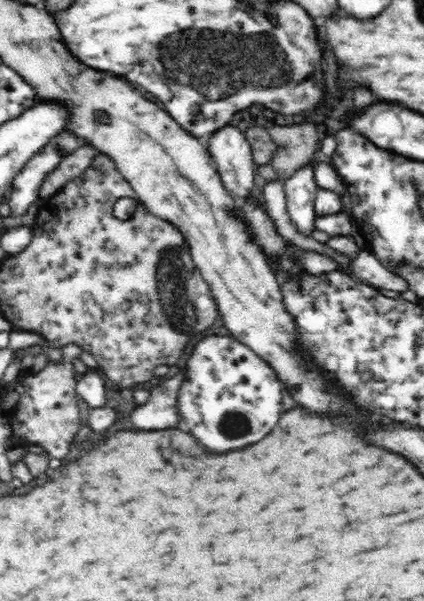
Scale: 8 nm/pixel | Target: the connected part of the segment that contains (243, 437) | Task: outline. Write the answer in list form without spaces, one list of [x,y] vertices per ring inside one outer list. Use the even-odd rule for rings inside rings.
[[[207,337],[191,347],[190,357],[184,370],[185,381],[178,391],[177,412],[181,420],[176,428],[192,433],[194,437],[203,439],[211,451],[231,451],[231,447],[243,447],[243,443],[257,443],[275,427],[279,415],[283,415],[282,381],[276,376],[274,369],[250,347],[231,337]]]

